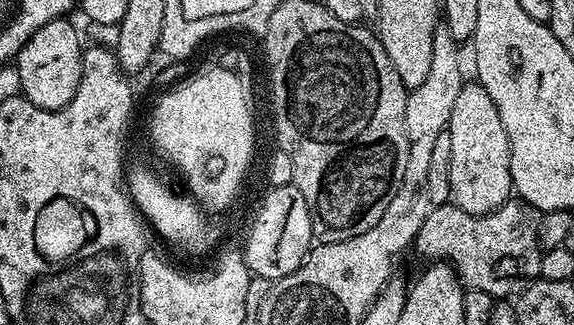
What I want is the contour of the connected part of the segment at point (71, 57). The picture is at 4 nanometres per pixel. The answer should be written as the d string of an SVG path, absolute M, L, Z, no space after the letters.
M56 19L45 23L21 47L17 58L19 87L22 96L42 109L60 109L77 95L77 87L83 78L84 42L79 42L79 33L67 22Z

